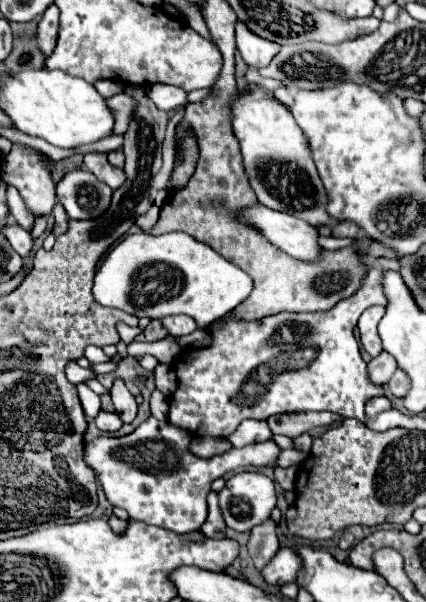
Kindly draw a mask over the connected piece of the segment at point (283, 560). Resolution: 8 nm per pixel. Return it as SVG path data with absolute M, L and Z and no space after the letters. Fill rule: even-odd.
M279 548L279 552L271 558L271 562L261 570L261 576L269 586L283 586L295 582L299 568L301 560L295 554L295 550Z

